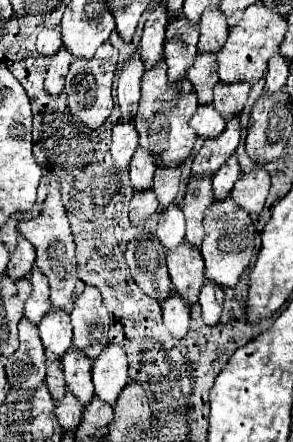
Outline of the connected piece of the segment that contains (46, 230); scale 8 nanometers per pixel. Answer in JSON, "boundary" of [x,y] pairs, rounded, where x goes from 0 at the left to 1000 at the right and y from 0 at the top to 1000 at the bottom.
{"boundary":[[[191,412],[177,416],[177,425],[164,434],[164,448],[150,457],[137,489],[116,498],[96,498],[96,502],[68,502],[61,520],[123,561],[123,602],[143,611],[143,620],[171,638],[177,692],[184,697],[232,697],[246,683],[253,643],[259,643],[259,579],[253,579],[253,543],[246,543],[239,502],[232,502],[218,466],[212,466],[205,425]]]}

